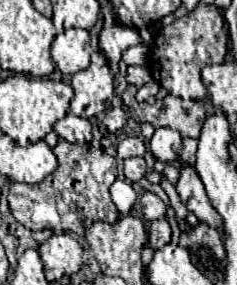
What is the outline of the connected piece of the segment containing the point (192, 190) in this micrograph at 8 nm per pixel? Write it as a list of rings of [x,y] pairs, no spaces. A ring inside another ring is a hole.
[[[181,163],[181,175],[179,175],[179,183],[175,187],[177,187],[177,193],[183,201],[183,205],[191,213],[195,213],[199,221],[221,231],[219,213],[211,207],[207,193],[203,191],[203,183],[199,183],[199,175],[195,175],[195,169],[191,165]]]

